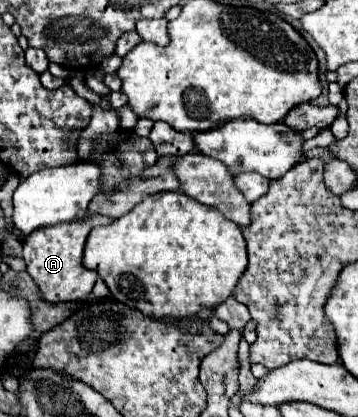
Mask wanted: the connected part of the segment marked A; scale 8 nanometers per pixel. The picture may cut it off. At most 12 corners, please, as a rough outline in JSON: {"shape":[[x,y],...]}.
{"shape":[[104,215],[50,225],[24,239],[42,299],[84,301],[98,273],[82,265]]}

